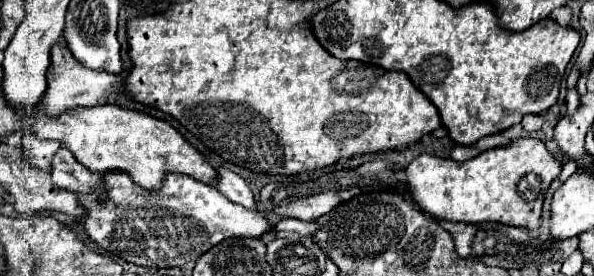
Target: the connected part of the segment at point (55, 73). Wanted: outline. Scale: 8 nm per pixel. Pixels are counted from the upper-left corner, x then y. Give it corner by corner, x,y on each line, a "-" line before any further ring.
62,39
60,43
54,47
52,53
52,67
48,73
48,91
42,99
42,109
46,109
50,115
60,115
62,111
74,109
74,107
92,107
92,105
100,105
106,101
108,91
114,93
116,83
120,83
120,79
116,75
108,75
106,71
90,71
88,67
82,67
64,47

